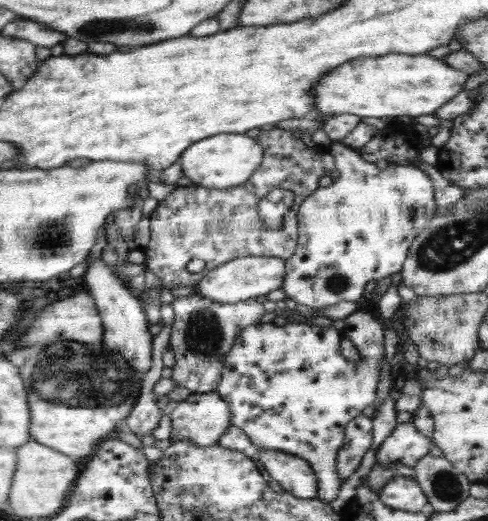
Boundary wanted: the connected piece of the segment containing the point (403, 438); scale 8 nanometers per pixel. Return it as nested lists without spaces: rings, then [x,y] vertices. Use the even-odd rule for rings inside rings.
[[[411,421],[397,424],[392,433],[384,440],[384,443],[378,447],[376,464],[392,466],[395,461],[401,461],[404,465],[412,468],[418,460],[422,460],[428,454],[433,443],[433,438],[420,432],[419,428]]]

